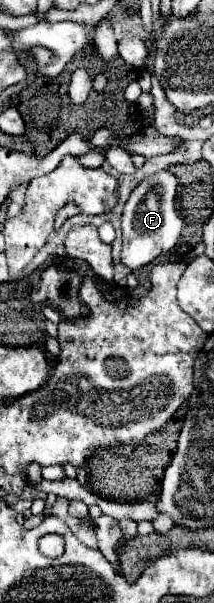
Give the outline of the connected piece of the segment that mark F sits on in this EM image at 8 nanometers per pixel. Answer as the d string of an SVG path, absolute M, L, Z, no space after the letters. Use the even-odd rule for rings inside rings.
M159 171L143 179L129 195L121 217L121 229L123 229L121 261L131 271L149 265L155 257L167 253L177 243L183 221L175 211L175 203L173 203L175 195L177 195L177 177L169 171Z

